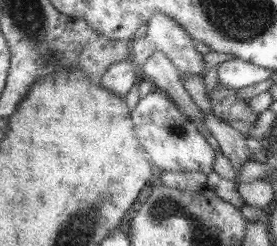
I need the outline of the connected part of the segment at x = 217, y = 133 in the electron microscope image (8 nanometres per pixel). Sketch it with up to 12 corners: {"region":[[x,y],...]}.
{"region":[[213,113],[202,123],[231,162],[254,159],[247,137]]}

